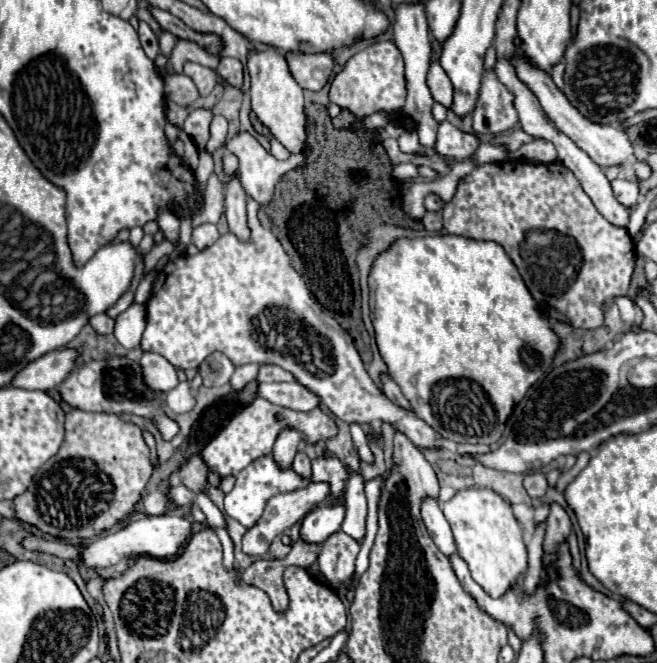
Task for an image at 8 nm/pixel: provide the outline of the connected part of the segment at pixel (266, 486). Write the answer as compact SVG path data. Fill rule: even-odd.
M272 456L268 458L260 458L256 462L252 462L248 468L244 468L238 476L236 476L236 484L232 488L230 494L226 494L226 514L236 518L240 524L244 524L246 528L252 528L252 524L256 524L256 520L260 520L266 502L280 492L292 492L296 488L304 488L308 484L308 480L302 480L294 470L280 470L276 466L276 462L272 460Z

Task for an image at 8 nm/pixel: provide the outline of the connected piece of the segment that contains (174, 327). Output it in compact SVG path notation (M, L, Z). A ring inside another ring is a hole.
M254 212L248 214L248 224L252 228L252 240L248 244L240 242L234 234L224 234L210 248L200 250L196 256L178 256L170 260L162 272L156 276L152 286L152 296L146 302L146 330L142 336L142 350L162 354L176 368L188 370L198 368L206 356L214 350L226 354L234 366L242 364L278 364L290 370L300 384L310 388L320 396L322 404L346 424L380 424L388 422L394 430L404 432L418 448L438 448L442 438L412 410L396 408L380 388L374 384L370 374L360 360L360 354L350 338L350 334L328 314L312 295L302 276L290 266L288 254L282 244L260 226Z

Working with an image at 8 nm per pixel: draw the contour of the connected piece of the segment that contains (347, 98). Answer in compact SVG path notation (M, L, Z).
M382 40L362 52L354 54L346 68L334 76L330 82L330 100L340 108L348 108L356 116L368 116L378 110L398 110L404 106L406 80L404 80L404 60L394 42Z

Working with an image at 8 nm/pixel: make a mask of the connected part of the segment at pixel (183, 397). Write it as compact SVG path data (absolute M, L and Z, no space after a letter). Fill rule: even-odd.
M180 382L172 392L166 394L166 400L168 400L168 408L176 414L182 414L182 412L188 412L192 406L194 406L194 396L192 396L192 390L188 386L190 382Z

